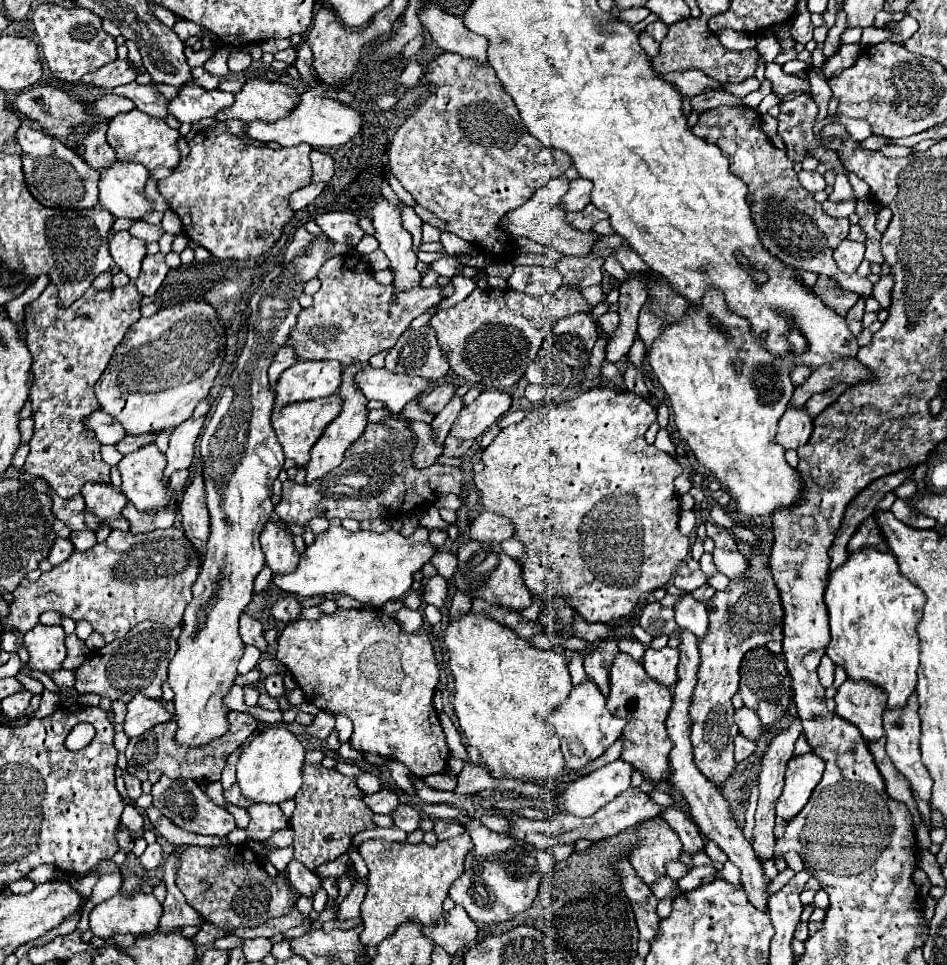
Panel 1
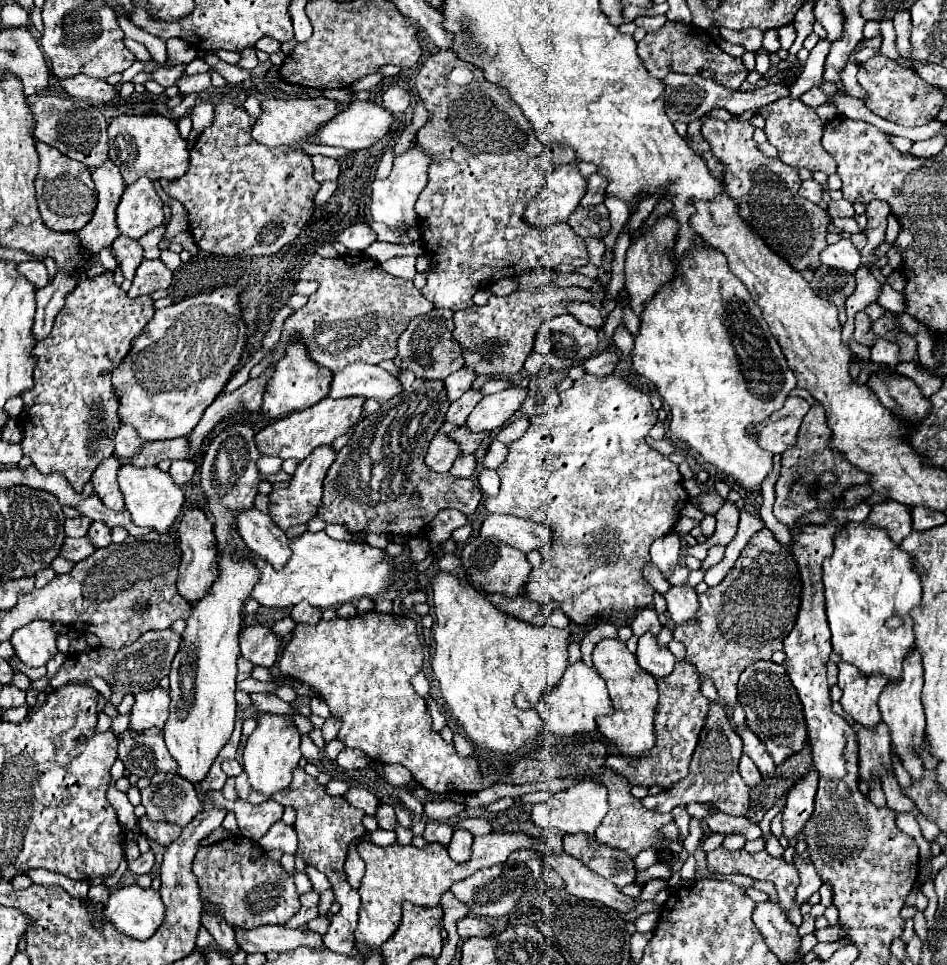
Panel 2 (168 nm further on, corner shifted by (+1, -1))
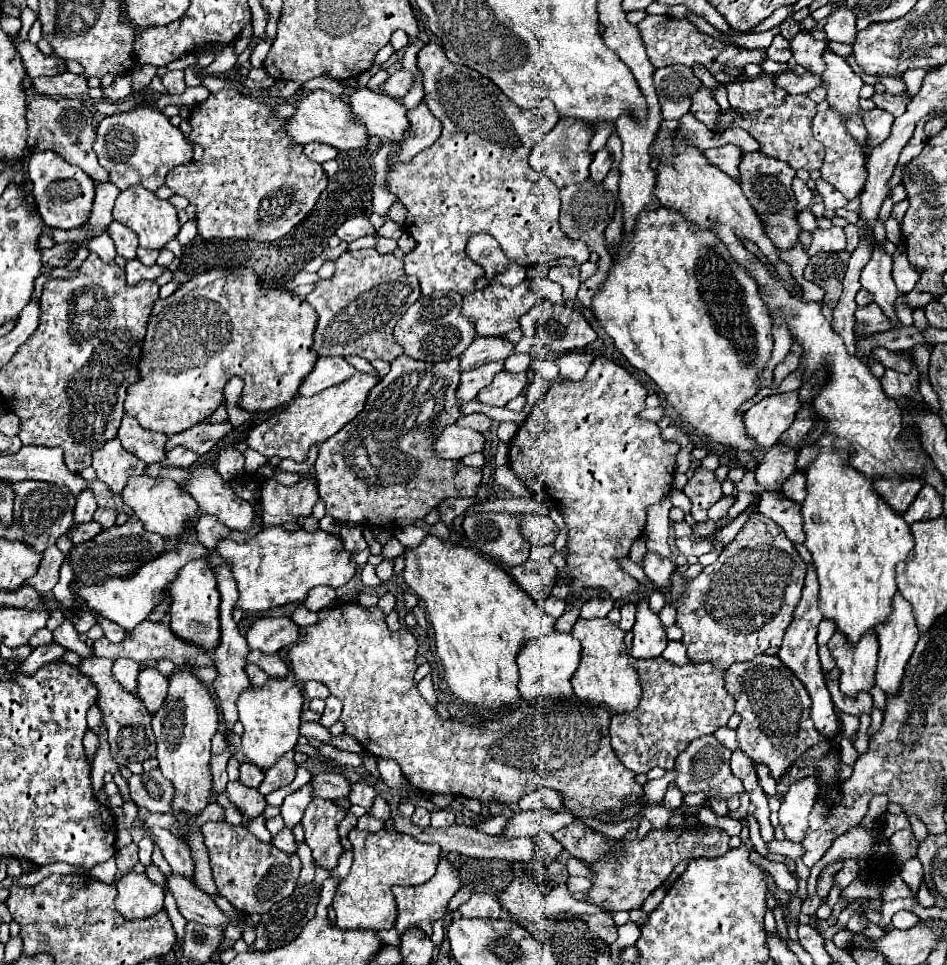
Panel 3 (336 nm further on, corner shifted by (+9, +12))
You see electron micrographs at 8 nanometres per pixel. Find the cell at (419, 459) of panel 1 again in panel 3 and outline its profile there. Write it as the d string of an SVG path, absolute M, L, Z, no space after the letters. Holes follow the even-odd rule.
M458 425L446 427L436 439L436 455L442 459L458 461L482 449L484 449L484 435L474 429L462 429Z

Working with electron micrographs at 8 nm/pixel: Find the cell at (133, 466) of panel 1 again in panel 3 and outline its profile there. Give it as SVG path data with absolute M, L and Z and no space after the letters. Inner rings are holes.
M140 475L138 479L130 479L126 489L122 491L122 499L142 521L146 531L158 533L164 539L180 539L186 533L186 525L198 515L198 503L194 503L190 495L184 495L180 483L166 477L150 479L148 475Z

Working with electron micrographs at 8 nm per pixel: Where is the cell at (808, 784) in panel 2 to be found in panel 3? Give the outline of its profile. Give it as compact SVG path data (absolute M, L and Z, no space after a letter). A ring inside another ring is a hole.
M814 777L796 781L790 785L788 793L782 797L780 805L780 825L788 841L800 843L808 833L808 815L818 799L818 783Z

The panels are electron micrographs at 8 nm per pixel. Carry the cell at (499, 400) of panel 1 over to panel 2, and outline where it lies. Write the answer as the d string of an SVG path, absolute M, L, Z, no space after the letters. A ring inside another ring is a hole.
M506 388L502 392L484 396L466 420L470 432L490 432L508 422L508 418L526 400L526 388Z

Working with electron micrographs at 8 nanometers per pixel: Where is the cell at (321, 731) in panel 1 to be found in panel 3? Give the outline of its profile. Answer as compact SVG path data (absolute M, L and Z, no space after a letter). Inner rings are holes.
M330 695L330 697L326 699L326 709L324 709L324 713L322 713L320 725L324 725L326 729L330 729L330 727L340 719L340 713L342 713L342 701Z

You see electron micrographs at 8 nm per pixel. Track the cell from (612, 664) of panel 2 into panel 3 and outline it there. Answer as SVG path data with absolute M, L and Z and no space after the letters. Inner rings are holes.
M604 617L604 619L578 619L572 627L572 635L580 639L582 645L580 665L570 679L574 693L582 701L602 705L612 713L634 709L638 705L642 687L636 679L638 673L634 671L634 667L630 667L630 657L624 647L624 631L608 617Z

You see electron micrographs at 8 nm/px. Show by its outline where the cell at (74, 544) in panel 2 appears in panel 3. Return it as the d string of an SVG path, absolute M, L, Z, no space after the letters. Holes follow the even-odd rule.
M90 521L90 523L82 523L82 525L74 525L70 537L72 537L74 545L80 545L80 543L94 539L100 531L102 531L102 525L96 523L96 521Z

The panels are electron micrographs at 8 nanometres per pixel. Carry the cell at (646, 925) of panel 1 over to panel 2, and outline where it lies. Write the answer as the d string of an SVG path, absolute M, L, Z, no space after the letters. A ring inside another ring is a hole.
M544 854L544 868L554 868L566 882L566 890L582 900L596 900L602 902L618 912L628 914L640 902L638 898L622 894L616 886L606 882L602 876L590 872L580 860L572 858L570 854Z

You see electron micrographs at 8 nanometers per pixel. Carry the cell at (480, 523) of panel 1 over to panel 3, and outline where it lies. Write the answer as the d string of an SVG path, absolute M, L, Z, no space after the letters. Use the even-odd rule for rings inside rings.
M522 513L522 535L526 535L532 545L552 545L558 533L560 529L550 517Z

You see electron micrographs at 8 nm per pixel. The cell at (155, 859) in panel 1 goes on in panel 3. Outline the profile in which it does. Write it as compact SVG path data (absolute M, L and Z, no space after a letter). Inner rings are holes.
M130 843L116 853L116 867L120 873L130 873L136 863L138 863L138 845L136 843Z

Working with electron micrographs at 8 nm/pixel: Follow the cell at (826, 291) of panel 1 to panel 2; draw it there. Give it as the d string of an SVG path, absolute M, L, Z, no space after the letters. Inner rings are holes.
M820 266L816 272L814 272L814 278L810 282L810 288L834 302L838 306L838 320L840 324L846 322L846 300L848 296L854 292L856 288L856 280L854 280L854 274L850 272L842 272L842 270L836 270L836 268L826 268L826 266Z

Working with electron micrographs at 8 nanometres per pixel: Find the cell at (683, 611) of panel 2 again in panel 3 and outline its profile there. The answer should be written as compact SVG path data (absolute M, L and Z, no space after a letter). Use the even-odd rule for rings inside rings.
M646 551L646 555L642 557L642 569L644 573L652 579L652 583L658 587L658 589L666 589L668 591L668 581L670 581L670 575L674 573L676 565L666 559L666 557L660 557L656 555L654 551Z

